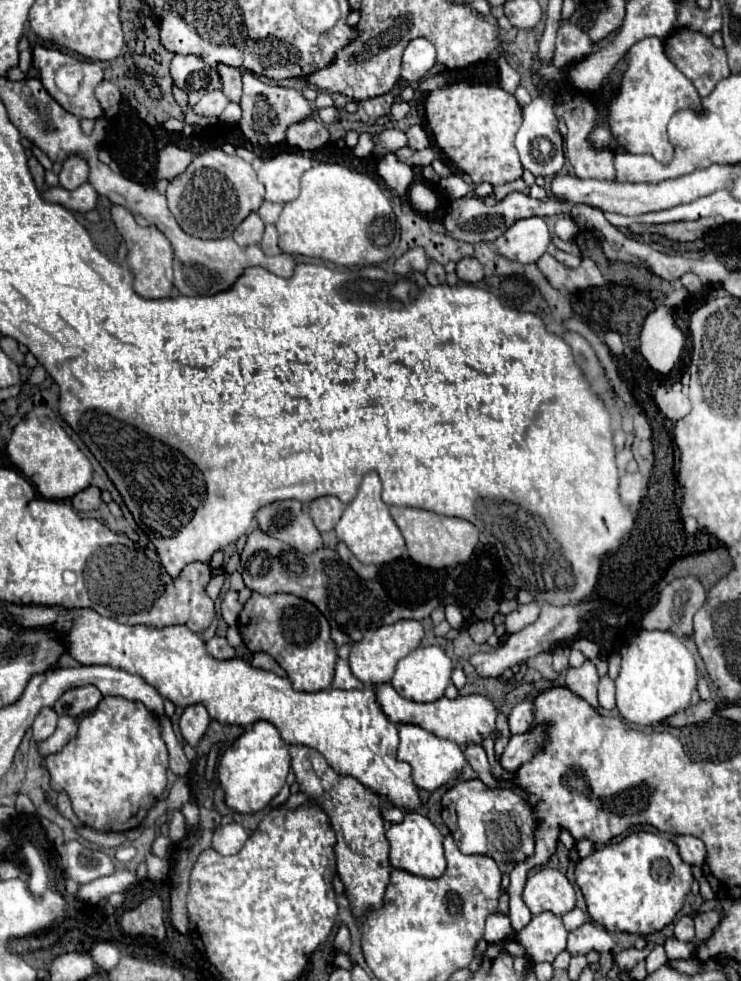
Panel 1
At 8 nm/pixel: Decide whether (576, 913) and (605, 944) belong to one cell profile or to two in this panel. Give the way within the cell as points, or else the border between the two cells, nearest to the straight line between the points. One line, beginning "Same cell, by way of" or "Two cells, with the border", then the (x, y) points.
Two cells, with the border (568, 932), (576, 930), (577, 928), (579, 928), (579, 926), (586, 924), (589, 920)

